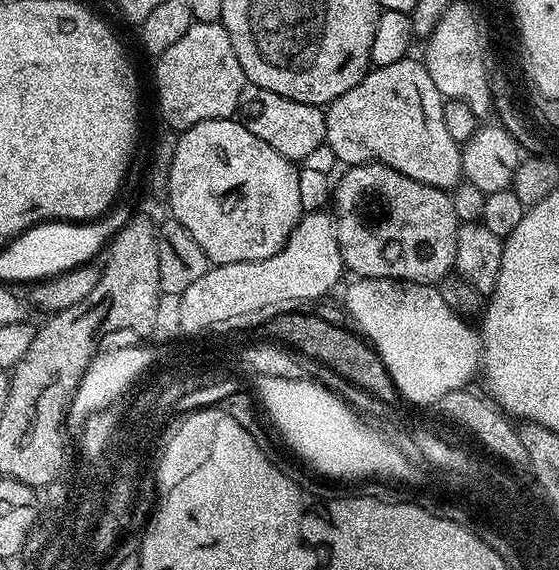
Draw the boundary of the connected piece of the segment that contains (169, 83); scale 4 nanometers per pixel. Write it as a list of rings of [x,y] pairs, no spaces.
[[[202,21],[194,23],[187,31],[187,35],[183,35],[183,39],[178,39],[172,47],[167,47],[167,51],[163,51],[160,57],[156,58],[155,65],[157,65],[157,70],[154,71],[153,77],[157,80],[157,105],[161,108],[161,117],[169,124],[166,126],[170,130],[184,131],[195,123],[203,123],[204,121],[219,119],[220,117],[232,118],[236,114],[239,95],[247,82],[243,75],[243,67],[239,67],[239,58],[235,55],[235,47],[231,47],[231,39],[227,35],[224,25],[216,21],[212,21],[211,23],[203,23]]]

